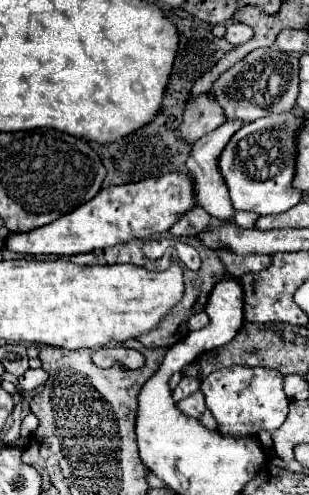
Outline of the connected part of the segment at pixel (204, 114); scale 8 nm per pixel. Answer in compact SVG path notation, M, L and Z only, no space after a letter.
M202 93L188 101L184 109L184 121L180 125L180 137L192 143L222 123L226 123L226 115L222 115L222 109L212 101L210 93Z

